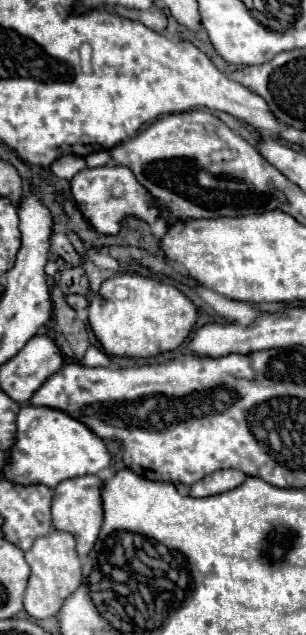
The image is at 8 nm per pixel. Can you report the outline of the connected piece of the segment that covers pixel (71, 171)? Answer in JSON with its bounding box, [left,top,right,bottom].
[51,156,85,180]

